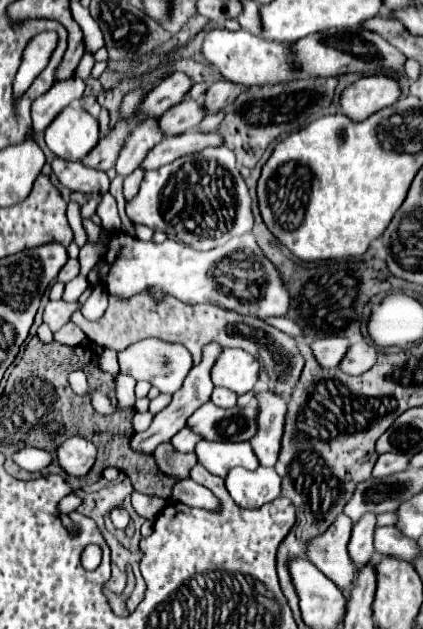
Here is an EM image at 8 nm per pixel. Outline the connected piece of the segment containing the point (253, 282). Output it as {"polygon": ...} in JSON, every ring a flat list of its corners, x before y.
{"polygon":[[113,232,97,266,101,282,105,282,105,286,109,282,109,294,121,300,149,292,159,302,173,296,185,304,209,302,225,310,257,318,283,316,289,306,289,294,279,280,279,272,275,272,273,264,263,256,251,232,207,252,197,252,175,240,155,244,137,240,125,232]]}

